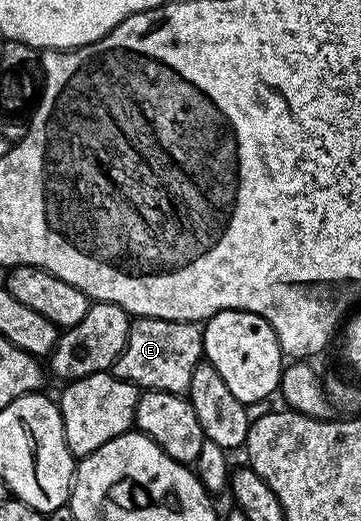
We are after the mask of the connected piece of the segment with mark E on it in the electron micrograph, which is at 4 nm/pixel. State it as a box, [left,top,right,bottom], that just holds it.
[111,316,203,394]

